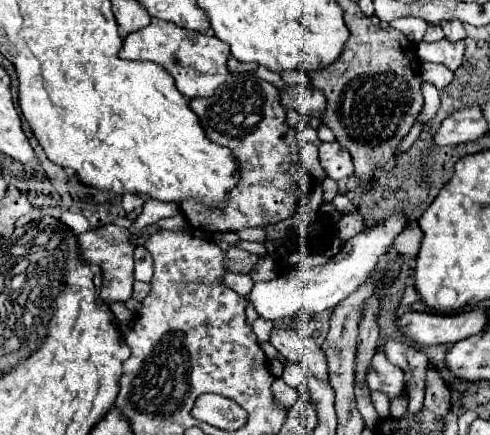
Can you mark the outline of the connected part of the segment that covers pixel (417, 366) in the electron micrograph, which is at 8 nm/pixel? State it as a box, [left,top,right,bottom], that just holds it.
[383,338,427,414]

